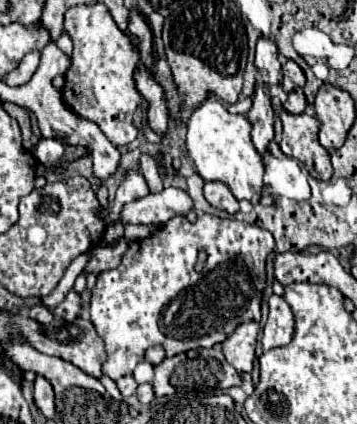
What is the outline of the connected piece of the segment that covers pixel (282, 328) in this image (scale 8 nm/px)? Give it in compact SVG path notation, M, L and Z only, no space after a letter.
M273 295L269 299L269 317L263 327L263 349L275 349L285 347L291 343L291 337L295 333L295 321L291 307L283 297Z

